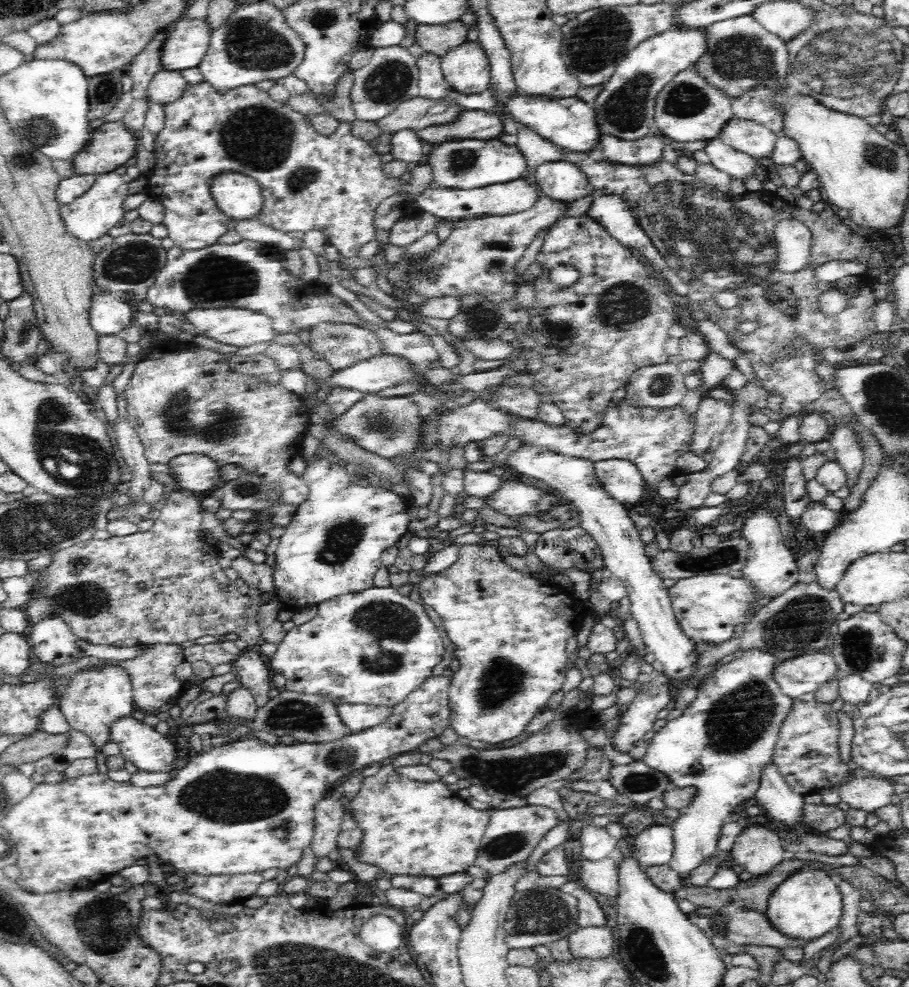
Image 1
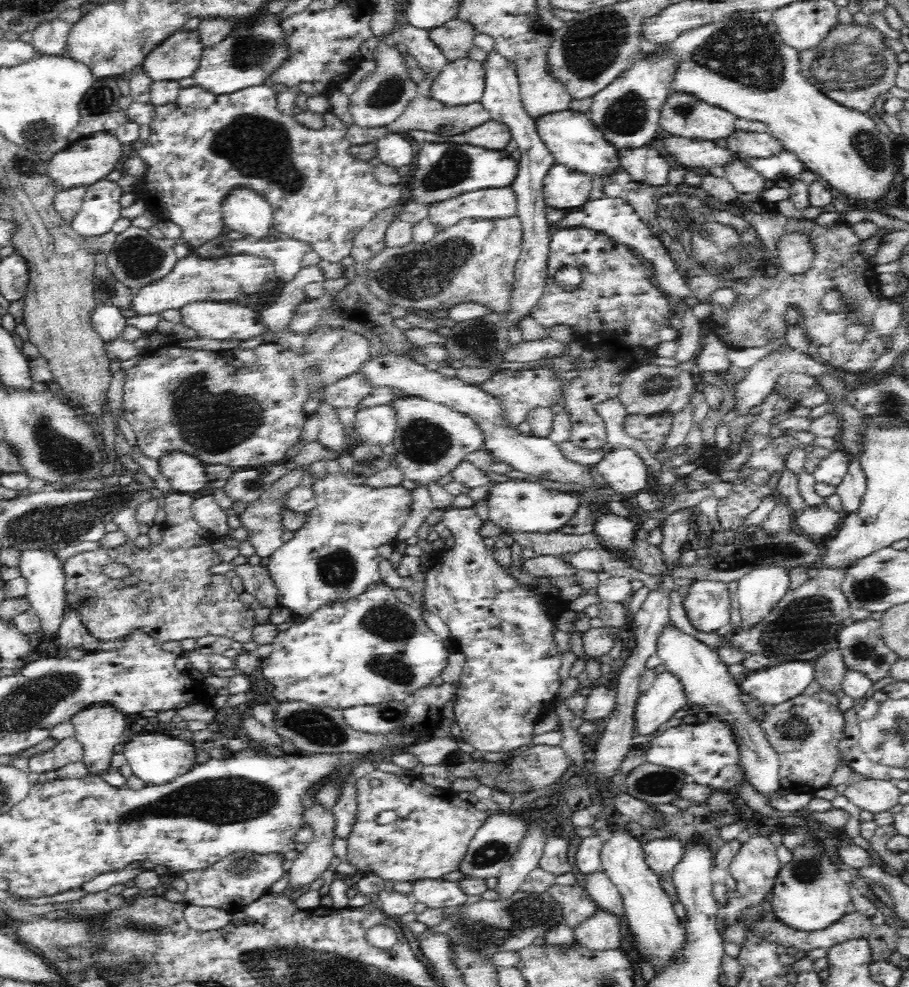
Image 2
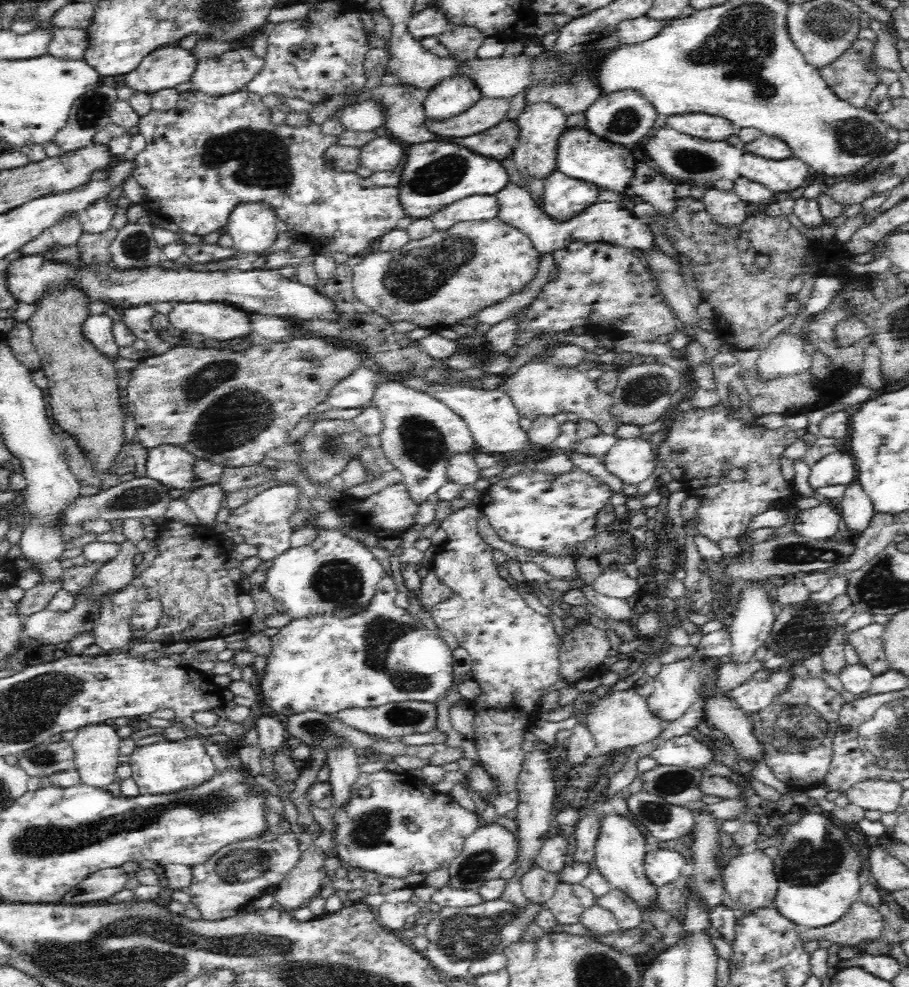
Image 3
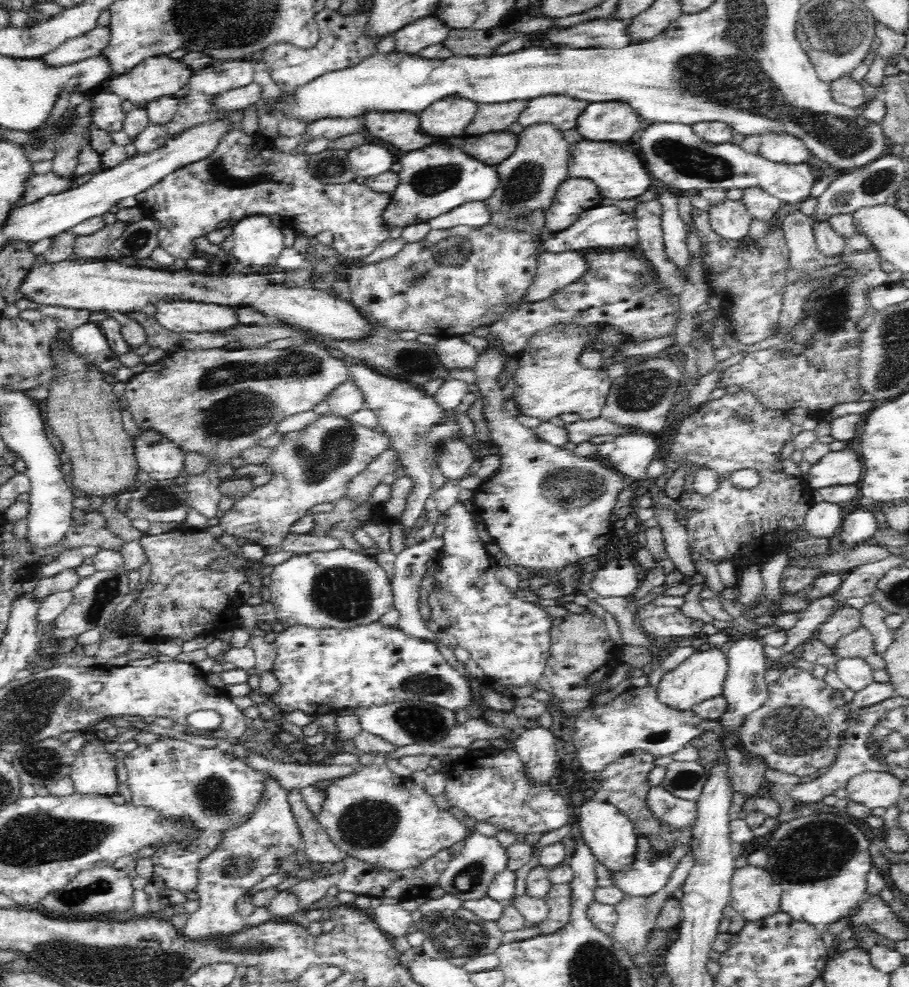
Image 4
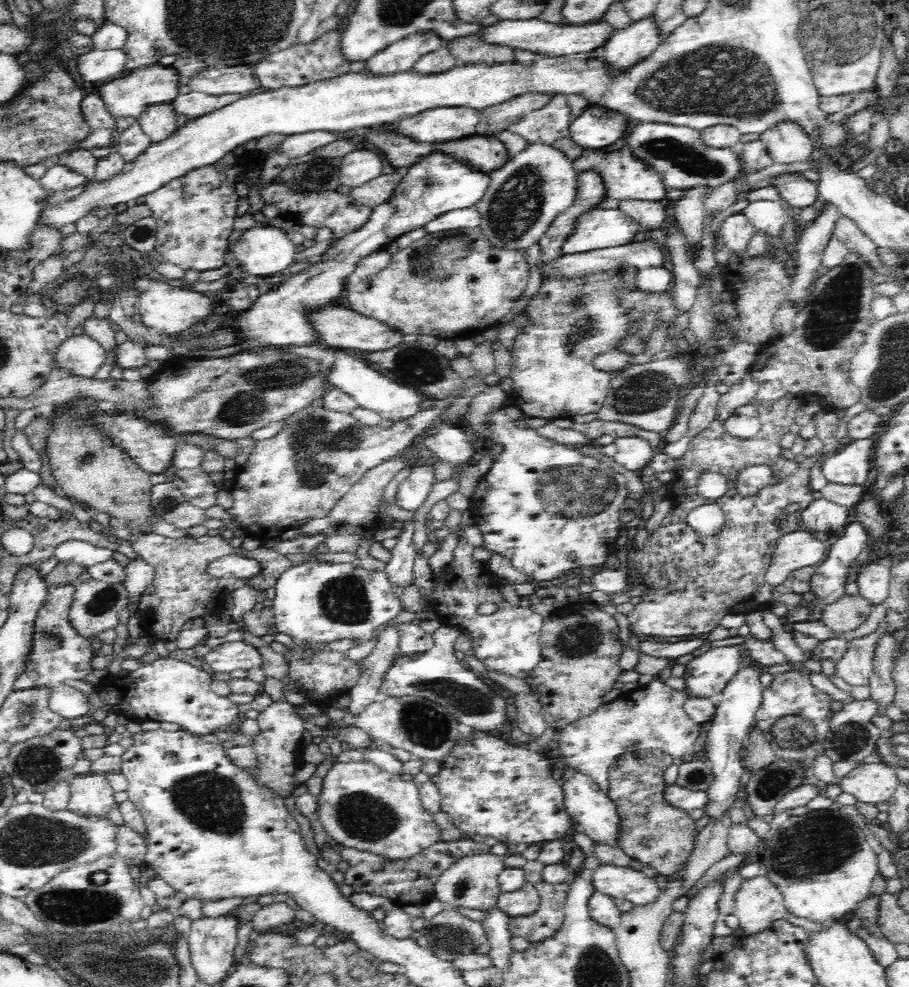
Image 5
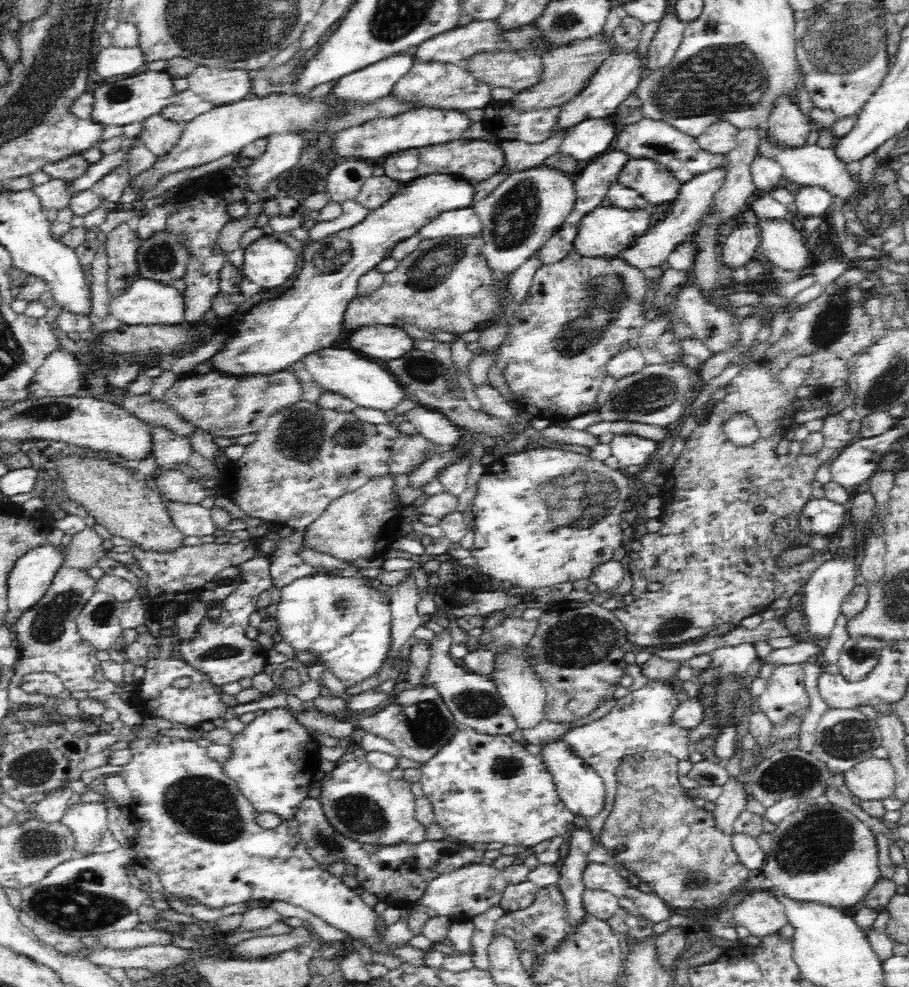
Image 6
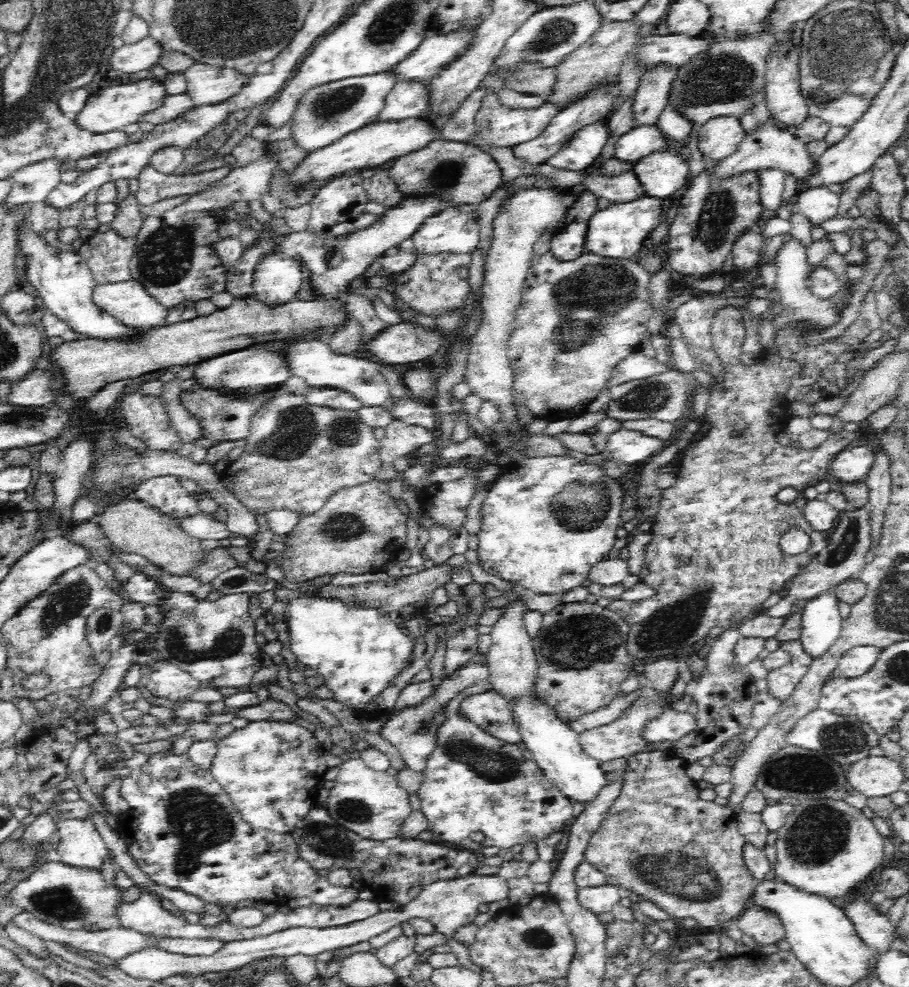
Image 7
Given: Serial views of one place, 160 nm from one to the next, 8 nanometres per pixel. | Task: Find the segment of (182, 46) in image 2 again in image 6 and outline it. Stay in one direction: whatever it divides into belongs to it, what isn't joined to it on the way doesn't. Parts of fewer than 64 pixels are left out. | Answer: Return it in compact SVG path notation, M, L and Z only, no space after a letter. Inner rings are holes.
M145 69L140 75L124 78L118 82L99 86L93 93L92 110L89 118L93 123L104 126L128 126L132 122L144 121L152 114L160 114L170 104L177 101L172 78L166 72Z

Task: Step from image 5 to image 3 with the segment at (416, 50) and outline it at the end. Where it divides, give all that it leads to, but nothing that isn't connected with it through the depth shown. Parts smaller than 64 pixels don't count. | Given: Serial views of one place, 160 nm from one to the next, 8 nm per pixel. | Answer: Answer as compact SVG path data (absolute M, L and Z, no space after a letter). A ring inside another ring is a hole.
M432 4L412 14L407 22L407 31L418 42L440 36L446 32L449 22L445 14Z

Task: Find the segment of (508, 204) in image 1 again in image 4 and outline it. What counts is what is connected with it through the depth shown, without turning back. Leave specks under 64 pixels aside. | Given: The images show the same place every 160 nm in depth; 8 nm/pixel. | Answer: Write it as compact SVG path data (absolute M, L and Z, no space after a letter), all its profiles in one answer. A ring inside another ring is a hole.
M485 201L468 202L458 206L448 214L442 214L429 220L429 225L434 230L447 229L455 226L469 226L470 228L480 228L484 224L489 224L489 208Z

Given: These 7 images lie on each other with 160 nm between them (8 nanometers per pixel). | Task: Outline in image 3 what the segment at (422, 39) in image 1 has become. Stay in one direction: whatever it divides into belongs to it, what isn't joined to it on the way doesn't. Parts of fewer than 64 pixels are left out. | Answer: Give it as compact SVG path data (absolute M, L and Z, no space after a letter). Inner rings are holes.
M448 24L446 32L436 38L449 50L450 55L460 59L476 59L477 50L489 36L474 27Z

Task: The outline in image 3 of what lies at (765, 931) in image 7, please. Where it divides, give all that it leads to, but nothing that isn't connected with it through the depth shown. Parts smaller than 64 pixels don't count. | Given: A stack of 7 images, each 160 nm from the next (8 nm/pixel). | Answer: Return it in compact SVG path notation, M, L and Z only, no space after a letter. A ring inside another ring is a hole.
M756 848L752 852L738 854L723 868L725 893L734 902L734 908L745 913L774 906L779 890L779 883L773 866L773 860L764 853L764 849Z

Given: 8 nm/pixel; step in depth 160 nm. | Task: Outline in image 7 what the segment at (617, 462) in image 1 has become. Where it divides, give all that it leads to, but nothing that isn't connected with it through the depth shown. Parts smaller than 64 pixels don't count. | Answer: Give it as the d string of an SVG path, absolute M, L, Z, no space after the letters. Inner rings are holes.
M620 429L608 435L606 449L614 460L631 465L656 456L667 444L652 435Z

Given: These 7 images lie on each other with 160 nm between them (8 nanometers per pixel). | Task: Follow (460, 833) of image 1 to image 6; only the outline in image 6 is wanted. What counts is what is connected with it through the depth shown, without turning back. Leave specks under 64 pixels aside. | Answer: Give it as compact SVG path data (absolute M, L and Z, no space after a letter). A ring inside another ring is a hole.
M366 757L348 760L322 782L319 797L328 821L338 832L368 844L423 842L426 827L416 821L416 798L406 780L394 780L369 764Z

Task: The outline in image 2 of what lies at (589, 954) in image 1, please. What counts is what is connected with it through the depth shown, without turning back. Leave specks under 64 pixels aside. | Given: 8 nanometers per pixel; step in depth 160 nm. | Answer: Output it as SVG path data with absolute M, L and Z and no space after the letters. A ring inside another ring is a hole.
M596 910L574 928L574 938L588 949L612 950L622 942L622 920L606 910Z

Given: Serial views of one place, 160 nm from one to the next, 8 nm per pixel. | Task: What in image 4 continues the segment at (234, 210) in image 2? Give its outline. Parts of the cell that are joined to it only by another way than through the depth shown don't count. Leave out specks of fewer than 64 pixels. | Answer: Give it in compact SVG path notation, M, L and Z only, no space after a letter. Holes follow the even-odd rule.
M264 214L248 215L238 220L232 227L234 247L231 250L232 256L236 258L242 267L268 268L275 266L282 250L284 250L284 232L282 226L275 226L270 217Z

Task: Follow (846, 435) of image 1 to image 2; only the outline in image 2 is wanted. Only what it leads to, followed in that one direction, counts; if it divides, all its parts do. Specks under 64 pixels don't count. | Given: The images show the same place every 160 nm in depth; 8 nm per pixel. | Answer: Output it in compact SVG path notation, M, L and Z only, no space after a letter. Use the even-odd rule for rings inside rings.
M853 457L844 480L836 488L836 494L841 498L842 508L847 514L858 512L866 490L867 480L864 471Z

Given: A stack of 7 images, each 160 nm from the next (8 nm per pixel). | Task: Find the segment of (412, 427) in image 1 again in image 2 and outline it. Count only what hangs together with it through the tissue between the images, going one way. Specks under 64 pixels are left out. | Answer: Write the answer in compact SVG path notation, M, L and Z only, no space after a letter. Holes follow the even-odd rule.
M389 405L372 406L356 412L354 432L366 444L383 446L391 443L396 431L396 416Z

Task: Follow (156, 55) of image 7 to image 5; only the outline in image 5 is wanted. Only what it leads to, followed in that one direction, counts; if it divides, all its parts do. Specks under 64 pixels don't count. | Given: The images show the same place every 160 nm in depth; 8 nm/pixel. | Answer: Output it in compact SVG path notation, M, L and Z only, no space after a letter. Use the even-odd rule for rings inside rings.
M93 48L78 57L77 70L88 83L101 85L102 82L118 79L126 68L126 51L115 48L102 50Z

